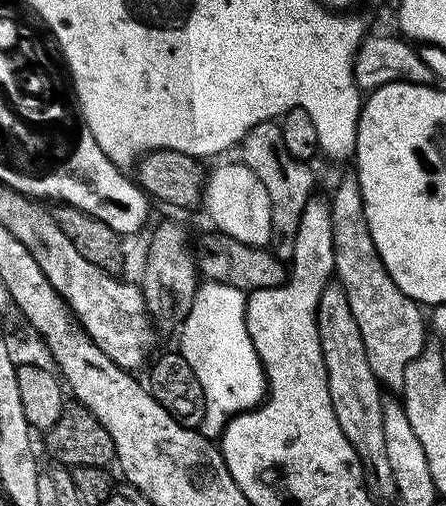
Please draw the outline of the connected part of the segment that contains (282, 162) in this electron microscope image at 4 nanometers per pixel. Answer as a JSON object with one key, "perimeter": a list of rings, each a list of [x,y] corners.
{"perimeter":[[[275,121],[257,123],[257,127],[253,127],[244,135],[241,142],[242,149],[242,164],[247,165],[249,171],[253,171],[253,175],[257,175],[257,179],[261,179],[261,183],[265,183],[265,191],[269,194],[269,207],[271,208],[271,243],[269,248],[280,261],[290,262],[293,247],[297,243],[297,227],[301,227],[301,213],[305,211],[305,207],[311,202],[312,196],[316,192],[315,177],[311,174],[312,166],[308,162],[298,161],[293,159],[293,155],[289,155],[289,151],[285,147],[285,139],[281,139],[281,127]]]}

